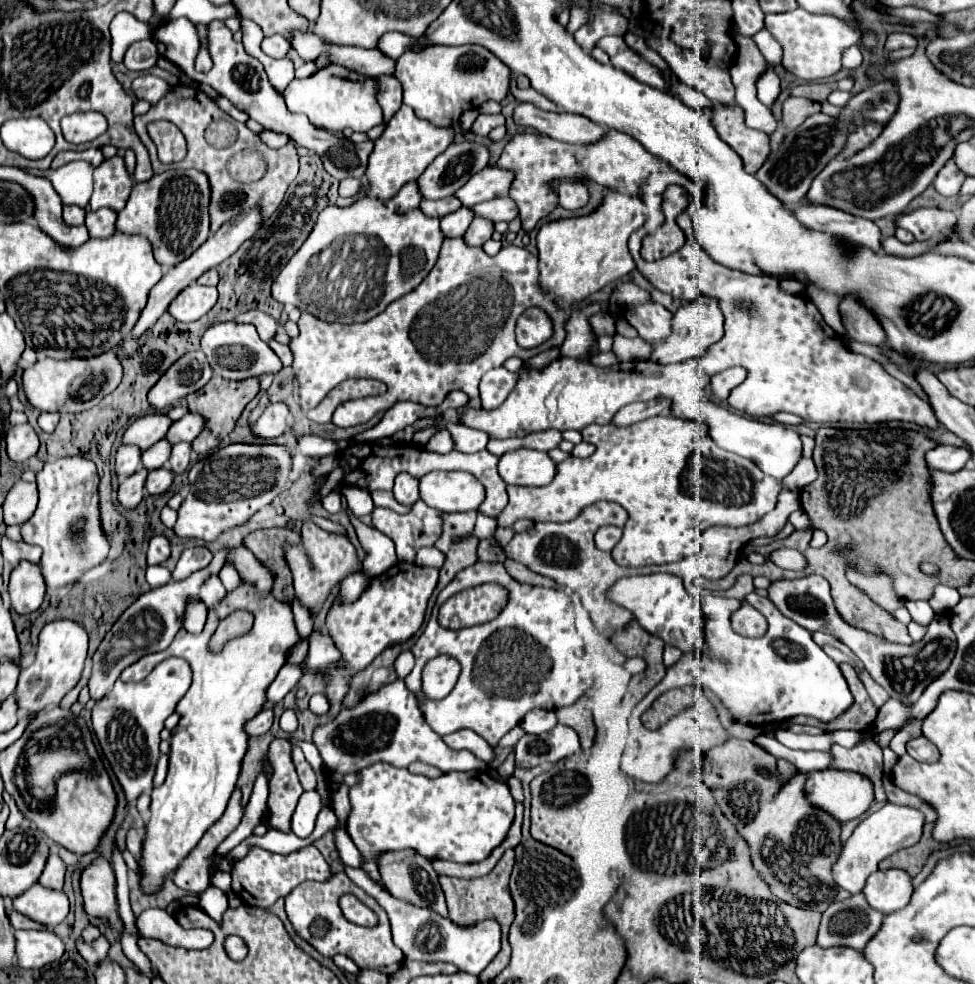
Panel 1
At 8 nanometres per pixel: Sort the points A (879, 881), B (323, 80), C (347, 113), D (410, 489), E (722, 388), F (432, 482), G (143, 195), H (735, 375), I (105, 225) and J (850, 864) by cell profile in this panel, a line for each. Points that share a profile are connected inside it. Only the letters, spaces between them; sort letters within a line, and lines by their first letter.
A
B C
D
E H
F
G
I
J

